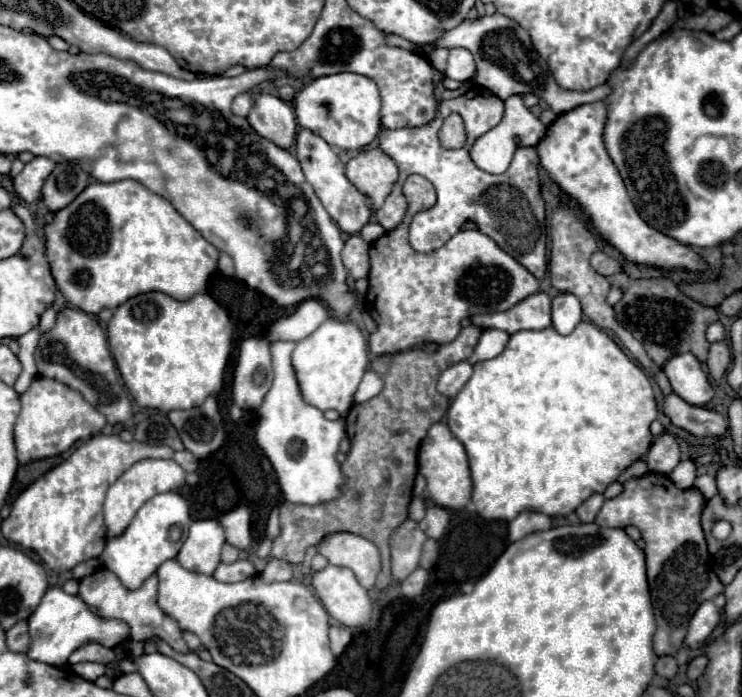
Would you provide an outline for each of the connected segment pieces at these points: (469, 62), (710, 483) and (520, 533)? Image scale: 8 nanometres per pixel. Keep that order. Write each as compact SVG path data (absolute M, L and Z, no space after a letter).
M451 48L445 76L453 80L461 80L461 82L471 80L475 76L473 54L467 48Z
M711 474L697 476L697 480L695 480L693 486L699 488L707 500L711 500L711 496L717 494L717 482L715 482L715 476L711 476Z
M521 512L515 520L511 520L509 524L509 540L521 540L523 536L531 534L531 532L539 532L539 530L551 530L551 518L547 514L541 512Z

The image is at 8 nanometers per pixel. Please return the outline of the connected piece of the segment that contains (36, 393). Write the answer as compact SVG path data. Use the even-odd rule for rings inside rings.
M35 376L29 388L19 396L19 402L21 410L15 424L15 448L17 460L21 464L63 454L77 440L85 440L99 434L101 428L107 424L105 416L97 412L93 404L83 398L81 392L45 376Z

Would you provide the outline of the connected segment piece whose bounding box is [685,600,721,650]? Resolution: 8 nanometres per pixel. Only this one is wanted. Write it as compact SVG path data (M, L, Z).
M711 600L703 602L697 608L697 612L691 618L691 622L689 622L689 630L687 630L687 636L685 636L685 646L691 648L691 650L701 648L711 638L713 630L717 628L719 616L721 614L719 614L717 606Z

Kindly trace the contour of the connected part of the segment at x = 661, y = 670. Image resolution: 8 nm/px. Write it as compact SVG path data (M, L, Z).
M661 656L655 662L655 672L663 678L673 678L677 674L677 662L673 656Z

